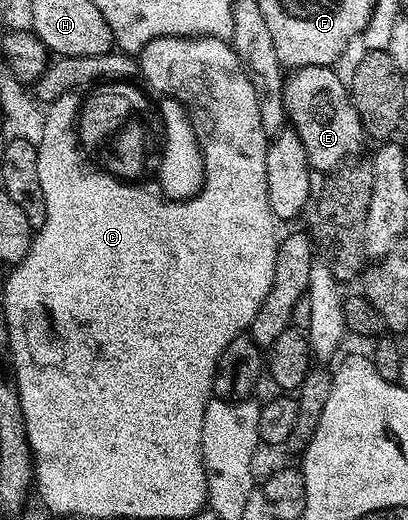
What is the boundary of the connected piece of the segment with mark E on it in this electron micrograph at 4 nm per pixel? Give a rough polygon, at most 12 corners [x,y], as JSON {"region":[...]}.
{"region":[[334,67],[283,81],[290,127],[310,167],[330,174],[365,129]]}

